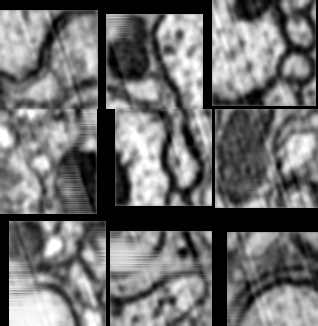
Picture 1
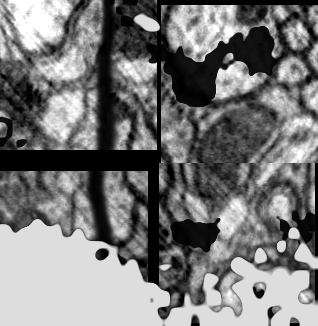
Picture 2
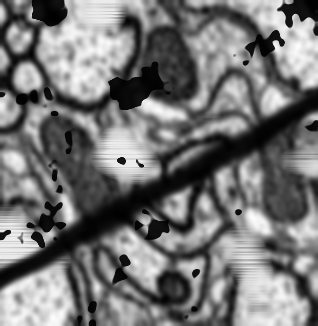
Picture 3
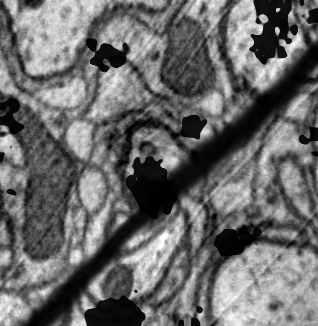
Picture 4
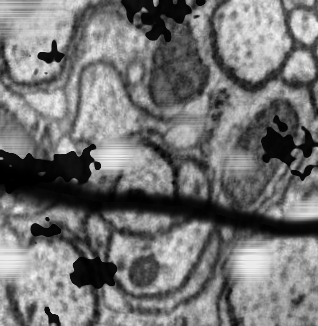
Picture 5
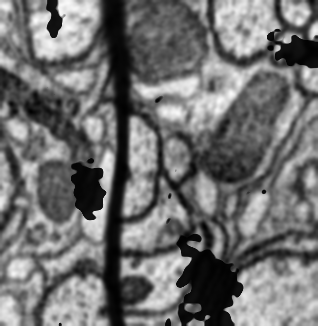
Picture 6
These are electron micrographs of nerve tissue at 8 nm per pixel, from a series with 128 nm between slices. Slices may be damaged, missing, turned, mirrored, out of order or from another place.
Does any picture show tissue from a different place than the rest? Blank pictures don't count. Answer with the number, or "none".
none

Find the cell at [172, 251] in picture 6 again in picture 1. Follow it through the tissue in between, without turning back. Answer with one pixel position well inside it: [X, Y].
[132, 325]

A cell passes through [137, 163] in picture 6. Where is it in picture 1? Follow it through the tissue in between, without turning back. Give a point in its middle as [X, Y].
[127, 186]

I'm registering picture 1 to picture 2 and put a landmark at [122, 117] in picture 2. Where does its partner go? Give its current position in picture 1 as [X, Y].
[160, 119]

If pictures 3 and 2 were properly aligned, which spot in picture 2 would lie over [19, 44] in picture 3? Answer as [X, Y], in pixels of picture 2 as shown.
[297, 37]

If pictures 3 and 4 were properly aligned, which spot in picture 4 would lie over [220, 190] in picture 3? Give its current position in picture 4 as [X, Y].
[100, 227]

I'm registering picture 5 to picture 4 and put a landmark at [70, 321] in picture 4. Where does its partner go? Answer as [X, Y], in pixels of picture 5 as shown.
[92, 315]

